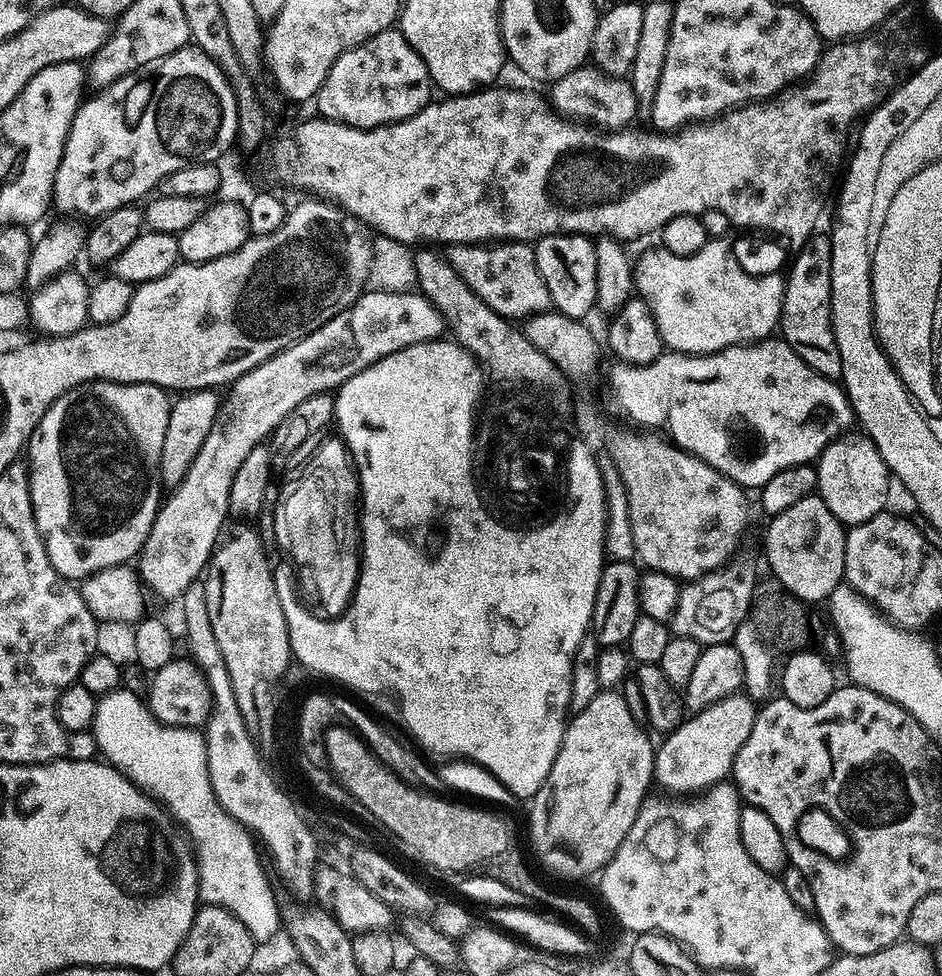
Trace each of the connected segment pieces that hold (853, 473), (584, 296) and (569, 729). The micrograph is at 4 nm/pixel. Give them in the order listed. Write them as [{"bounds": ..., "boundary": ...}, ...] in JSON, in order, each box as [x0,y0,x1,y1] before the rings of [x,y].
[{"bounds":[816,430,889,526],"boundary":[[[860,430],[845,431],[830,441],[820,453],[816,464],[818,495],[845,526],[864,523],[885,511],[889,477],[888,466],[878,446]]]},{"bounds":[534,231,598,320],"boundary":[[[559,231],[554,236],[540,237],[535,241],[534,247],[538,274],[542,274],[546,290],[550,290],[552,308],[575,320],[587,317],[587,312],[595,306],[598,297],[595,284],[595,243],[587,236]]]},{"bounds":[532,690,654,876],"boundary":[[[601,690],[594,698],[594,702],[590,702],[590,706],[586,706],[586,710],[575,713],[571,717],[572,721],[568,720],[563,729],[556,757],[553,758],[552,768],[548,772],[546,791],[543,793],[544,801],[532,808],[532,844],[536,847],[541,862],[546,867],[553,868],[560,876],[588,876],[591,872],[599,873],[612,859],[612,855],[622,846],[626,834],[638,818],[638,810],[642,806],[644,797],[649,795],[651,788],[648,787],[654,784],[654,744],[648,741],[647,734],[640,729],[639,722],[632,717],[632,712],[628,707],[630,707],[629,701],[624,700],[619,691]]]}]

